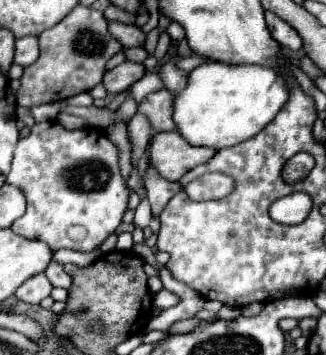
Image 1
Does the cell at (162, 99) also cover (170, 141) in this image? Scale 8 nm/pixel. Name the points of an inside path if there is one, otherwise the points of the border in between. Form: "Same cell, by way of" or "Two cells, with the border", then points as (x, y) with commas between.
Two cells, with the border (154, 134), (158, 132), (172, 131), (176, 129)

